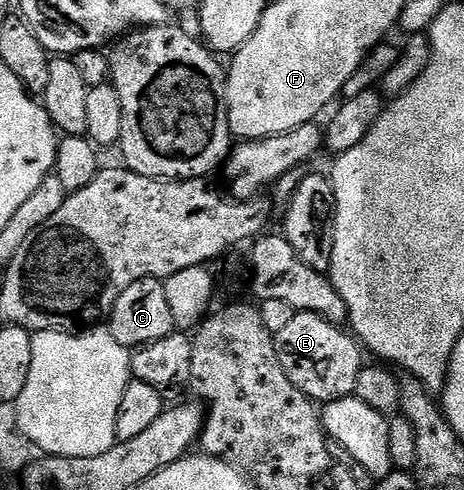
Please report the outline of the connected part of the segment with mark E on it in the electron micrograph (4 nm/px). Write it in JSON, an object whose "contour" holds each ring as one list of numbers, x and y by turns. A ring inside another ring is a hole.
{"contour":[[296,312,293,322,277,333,277,347,289,382,316,402,352,395,365,367,365,352,360,341,350,331,312,312]]}

